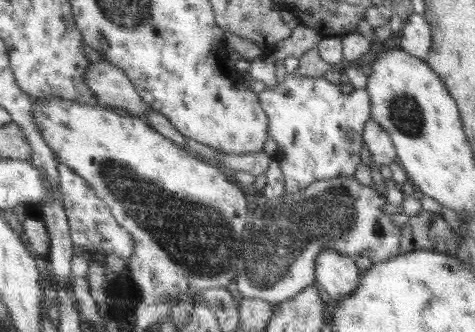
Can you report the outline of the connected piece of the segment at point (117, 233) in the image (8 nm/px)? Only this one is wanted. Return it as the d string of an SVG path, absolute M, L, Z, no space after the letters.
M60 163L58 168L61 174L63 199L68 216L70 216L74 242L86 247L88 252L99 251L104 255L116 254L116 256L122 256L130 262L132 256L135 255L134 249L136 249L136 240L134 240L133 234L118 222L116 215L112 212L112 207L99 197L84 176L80 176L68 164Z

